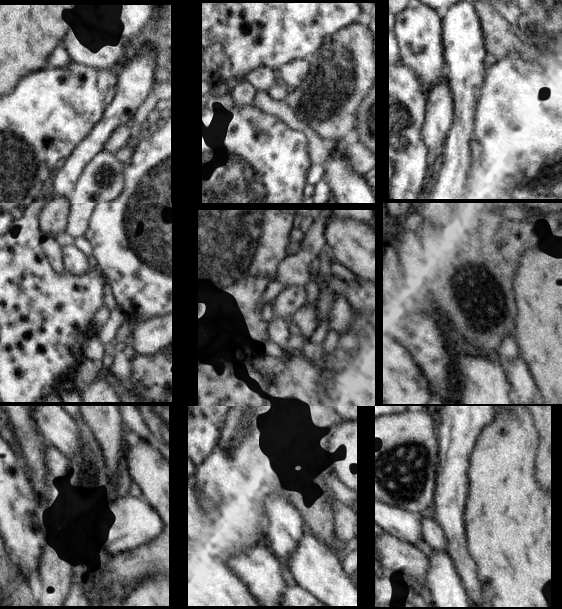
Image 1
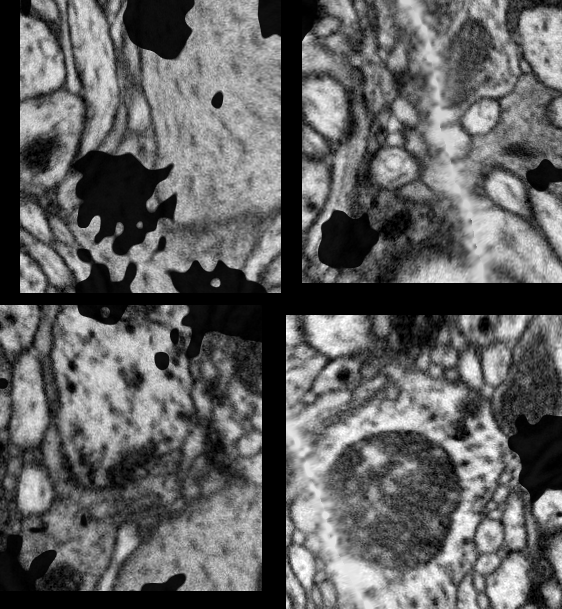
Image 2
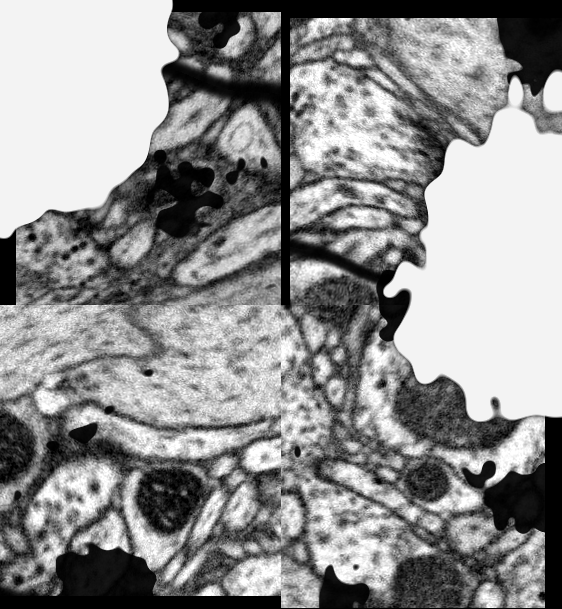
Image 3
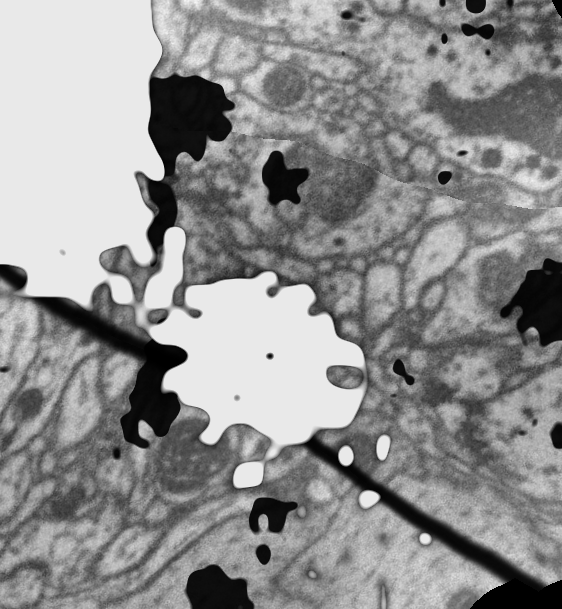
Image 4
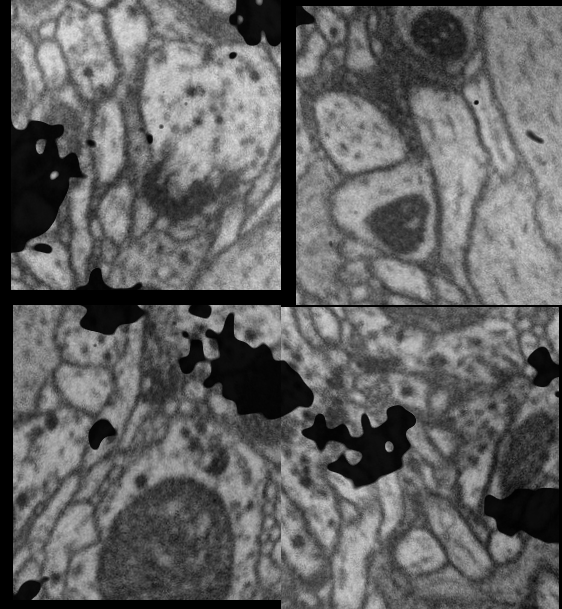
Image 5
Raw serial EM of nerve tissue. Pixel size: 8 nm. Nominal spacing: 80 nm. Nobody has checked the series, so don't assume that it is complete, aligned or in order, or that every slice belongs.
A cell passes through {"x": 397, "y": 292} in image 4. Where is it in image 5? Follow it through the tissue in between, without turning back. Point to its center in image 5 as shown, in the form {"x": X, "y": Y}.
{"x": 48, "y": 259}

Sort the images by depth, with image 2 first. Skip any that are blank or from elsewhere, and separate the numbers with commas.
2, 5, 1, 3, 4

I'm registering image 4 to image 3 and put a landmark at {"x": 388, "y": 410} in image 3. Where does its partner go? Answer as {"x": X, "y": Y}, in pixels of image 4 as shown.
{"x": 342, "y": 143}

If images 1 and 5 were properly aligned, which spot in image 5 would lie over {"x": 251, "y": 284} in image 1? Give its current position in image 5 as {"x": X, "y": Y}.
{"x": 498, "y": 311}

